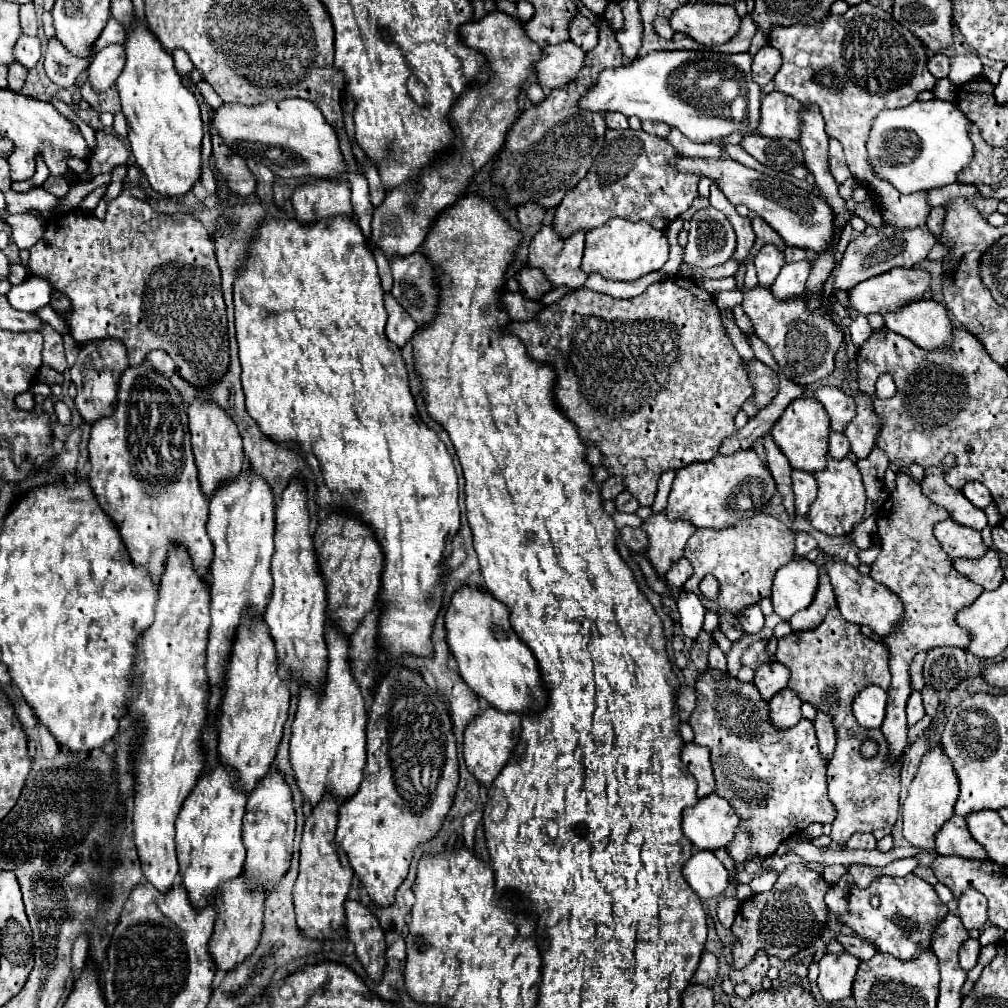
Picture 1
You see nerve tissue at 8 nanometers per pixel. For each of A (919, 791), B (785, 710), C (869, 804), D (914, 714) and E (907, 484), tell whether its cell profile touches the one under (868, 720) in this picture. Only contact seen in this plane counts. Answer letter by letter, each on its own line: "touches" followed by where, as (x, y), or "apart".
A: apart
B: apart
C: touches (853, 701)
D: apart
E: touches (885, 709)

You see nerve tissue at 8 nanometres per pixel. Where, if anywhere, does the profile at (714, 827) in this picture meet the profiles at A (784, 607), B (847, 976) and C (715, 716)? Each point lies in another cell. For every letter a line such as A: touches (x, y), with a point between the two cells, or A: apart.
A: apart
B: apart
C: touches (735, 812)

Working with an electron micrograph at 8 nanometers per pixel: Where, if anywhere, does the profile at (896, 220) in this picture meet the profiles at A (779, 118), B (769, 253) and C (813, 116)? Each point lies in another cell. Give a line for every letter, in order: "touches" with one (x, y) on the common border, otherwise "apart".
A: touches (790, 95)
B: apart
C: touches (822, 117)

